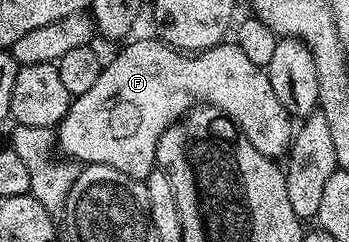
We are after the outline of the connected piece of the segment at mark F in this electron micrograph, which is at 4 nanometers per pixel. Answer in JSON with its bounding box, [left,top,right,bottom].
[57,38,293,181]

